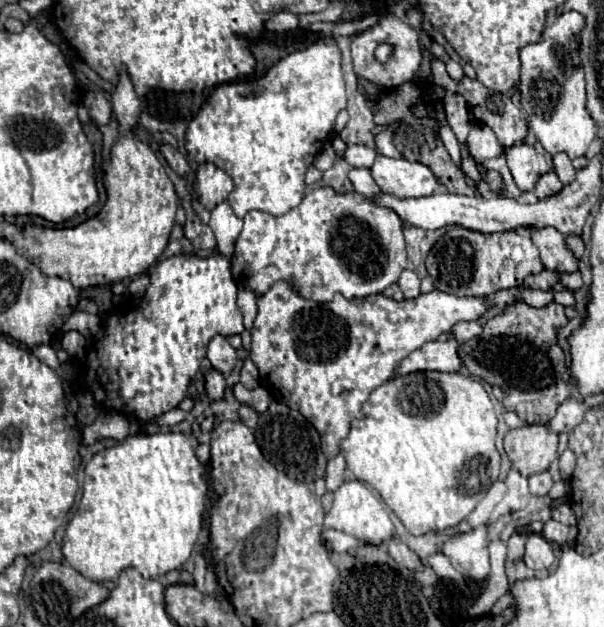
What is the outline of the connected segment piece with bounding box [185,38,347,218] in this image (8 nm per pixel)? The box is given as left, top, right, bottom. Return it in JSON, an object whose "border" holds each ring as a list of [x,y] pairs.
{"border":[[[323,38],[305,50],[281,58],[267,72],[267,76],[217,86],[207,104],[191,120],[185,132],[185,148],[191,160],[201,164],[211,162],[235,180],[235,190],[229,196],[229,204],[239,218],[251,210],[281,216],[301,204],[305,196],[305,172],[323,148],[335,118],[345,104],[341,52],[333,38]]]}

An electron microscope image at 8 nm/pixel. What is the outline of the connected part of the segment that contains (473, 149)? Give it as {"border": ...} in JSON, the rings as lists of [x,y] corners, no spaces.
{"border":[[[477,124],[477,126],[471,128],[469,138],[467,138],[467,146],[469,146],[471,156],[477,162],[485,162],[489,158],[497,158],[503,152],[503,148],[497,142],[495,134],[485,124]]]}

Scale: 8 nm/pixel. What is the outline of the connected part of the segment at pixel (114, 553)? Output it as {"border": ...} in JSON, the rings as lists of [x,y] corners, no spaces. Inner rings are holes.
{"border":[[[181,432],[135,434],[125,438],[121,444],[95,454],[85,466],[83,498],[77,514],[63,536],[65,560],[79,574],[95,582],[115,580],[119,572],[129,566],[139,570],[143,578],[157,578],[171,570],[179,570],[193,552],[201,532],[203,512],[209,504],[209,484],[205,480],[205,472],[205,464],[201,464],[189,438]]]}

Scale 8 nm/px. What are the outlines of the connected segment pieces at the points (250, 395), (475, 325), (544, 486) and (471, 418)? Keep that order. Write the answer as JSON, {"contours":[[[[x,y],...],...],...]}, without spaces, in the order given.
{"contours":[[[[235,384],[233,392],[235,392],[235,398],[237,398],[239,402],[253,406],[257,412],[265,412],[267,406],[269,406],[269,402],[271,402],[271,396],[269,396],[269,392],[267,392],[265,388],[247,390],[243,384]]],[[[463,322],[463,324],[457,324],[453,328],[453,336],[459,340],[459,342],[465,342],[465,340],[471,340],[471,338],[477,338],[483,334],[483,326],[479,322]]],[[[539,472],[539,474],[533,474],[529,476],[529,488],[531,488],[531,494],[537,494],[537,496],[543,496],[551,490],[553,486],[553,478],[549,472]]],[[[411,372],[409,376],[389,380],[373,390],[371,396],[373,398],[363,404],[365,418],[351,422],[351,432],[341,442],[341,452],[345,454],[347,468],[355,474],[355,478],[373,486],[385,500],[383,504],[395,528],[393,536],[399,536],[397,526],[407,528],[411,534],[429,532],[427,534],[437,536],[437,530],[457,526],[473,510],[478,512],[480,502],[495,505],[505,498],[505,480],[512,465],[503,447],[495,446],[497,416],[493,402],[479,380],[459,372]]]]}

